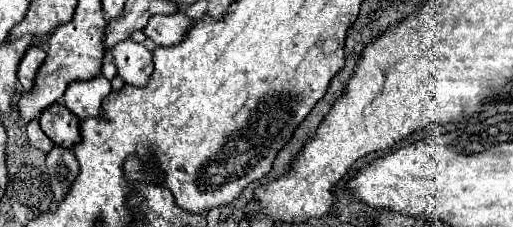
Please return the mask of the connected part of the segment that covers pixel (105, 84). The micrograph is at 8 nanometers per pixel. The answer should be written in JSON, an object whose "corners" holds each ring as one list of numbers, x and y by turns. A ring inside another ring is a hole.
{"corners":[[97,75,89,81,71,83,63,95,63,101,65,107,83,121,87,117,99,115,101,101,107,93,111,93,111,83,103,75]]}

